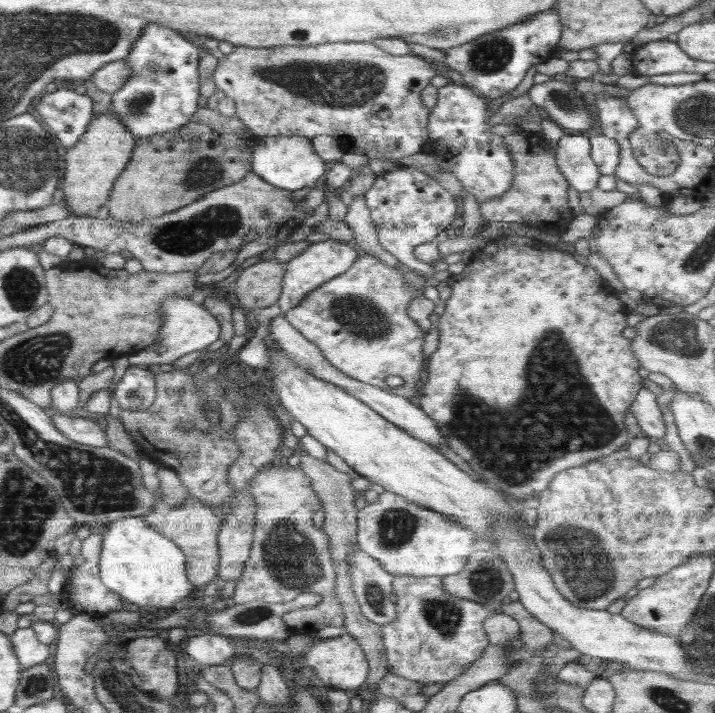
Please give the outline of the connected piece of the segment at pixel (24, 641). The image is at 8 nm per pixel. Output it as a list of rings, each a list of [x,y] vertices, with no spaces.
[[[32,627],[17,628],[16,632],[13,632],[9,637],[12,645],[14,645],[14,653],[18,657],[22,671],[31,666],[47,662],[52,657],[52,647],[41,643],[36,638]]]

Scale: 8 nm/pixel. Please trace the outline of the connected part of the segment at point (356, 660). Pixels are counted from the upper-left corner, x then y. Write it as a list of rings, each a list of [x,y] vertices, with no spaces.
[[[344,634],[335,638],[321,639],[320,642],[314,643],[314,646],[311,646],[301,658],[304,664],[312,667],[316,678],[318,677],[324,685],[332,689],[346,691],[357,689],[366,683],[369,664],[360,643],[352,635]]]

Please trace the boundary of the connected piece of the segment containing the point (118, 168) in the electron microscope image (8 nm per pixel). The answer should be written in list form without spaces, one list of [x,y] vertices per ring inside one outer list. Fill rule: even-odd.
[[[106,110],[106,112],[98,114],[97,118],[93,116],[81,140],[66,150],[66,154],[64,155],[66,170],[63,172],[60,189],[64,193],[62,201],[73,211],[74,216],[94,216],[95,212],[105,204],[106,200],[109,199],[114,182],[122,174],[122,171],[126,168],[126,164],[130,162],[136,144],[137,140],[135,140],[134,134],[131,134],[125,128],[122,121],[111,110]]]

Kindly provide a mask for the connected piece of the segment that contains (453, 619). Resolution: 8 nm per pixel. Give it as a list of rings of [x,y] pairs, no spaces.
[[[393,576],[392,591],[398,597],[396,601],[396,619],[385,626],[381,626],[386,648],[387,670],[392,674],[398,674],[416,684],[430,685],[435,683],[452,682],[470,663],[480,658],[484,649],[488,647],[489,640],[483,631],[482,622],[494,614],[501,613],[498,610],[484,608],[481,603],[472,600],[460,599],[448,596],[443,590],[440,577],[416,577]]]

